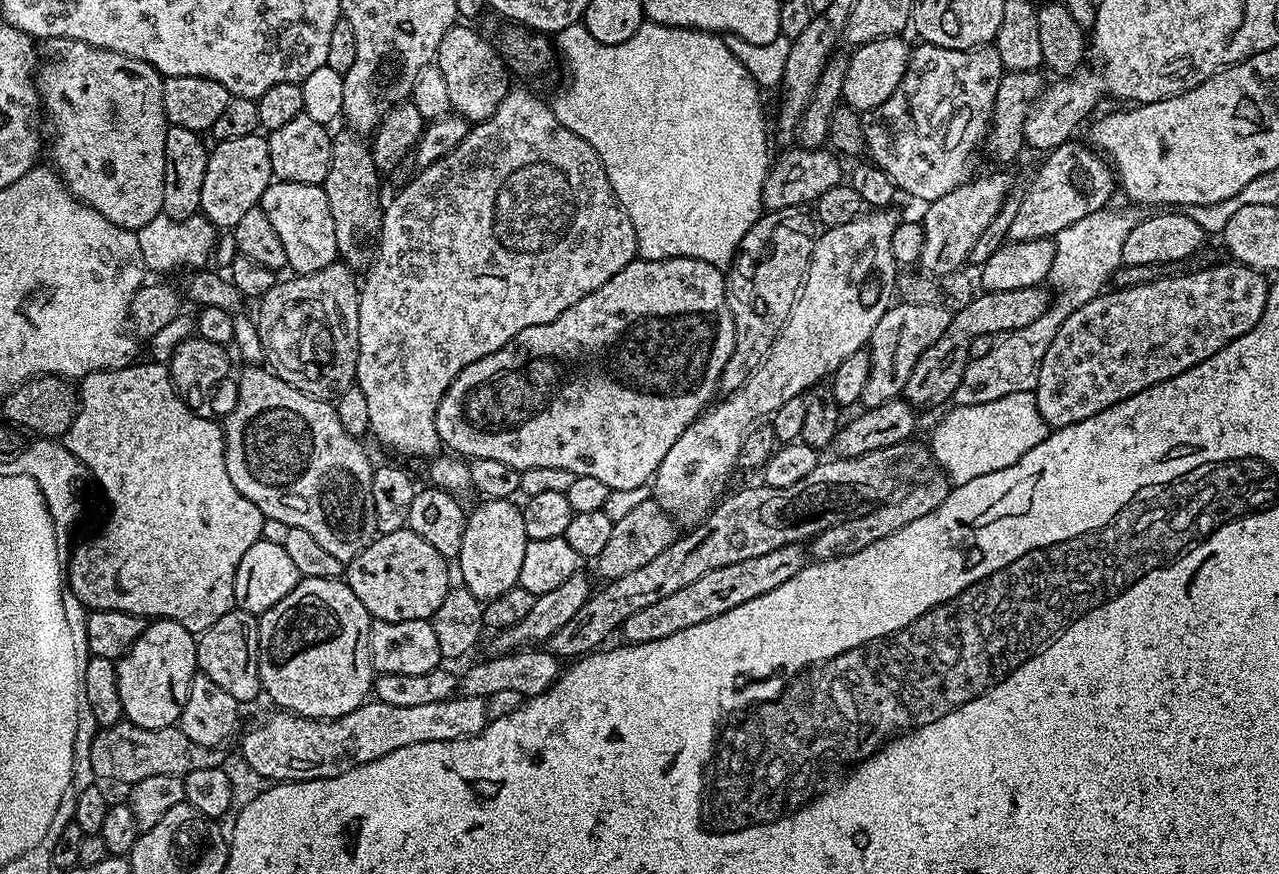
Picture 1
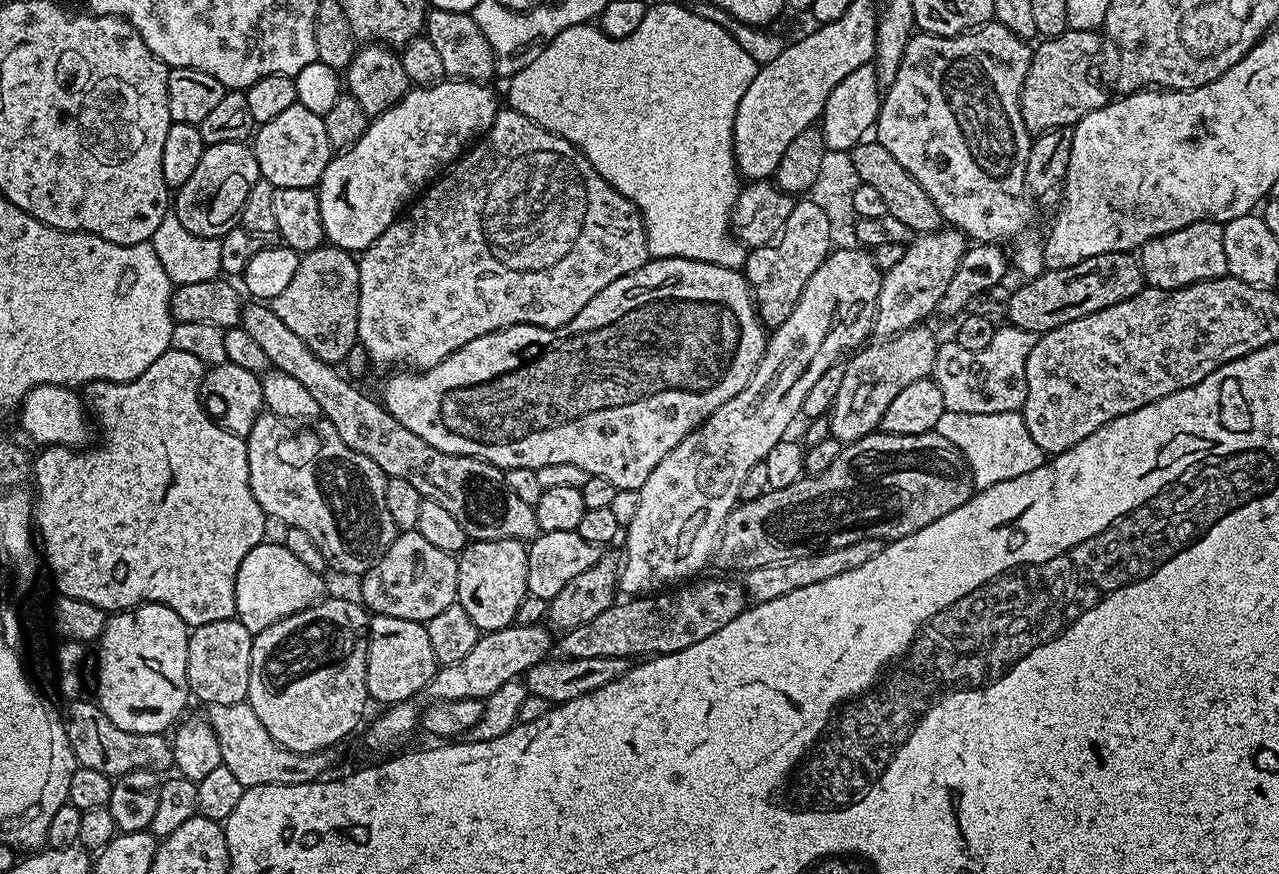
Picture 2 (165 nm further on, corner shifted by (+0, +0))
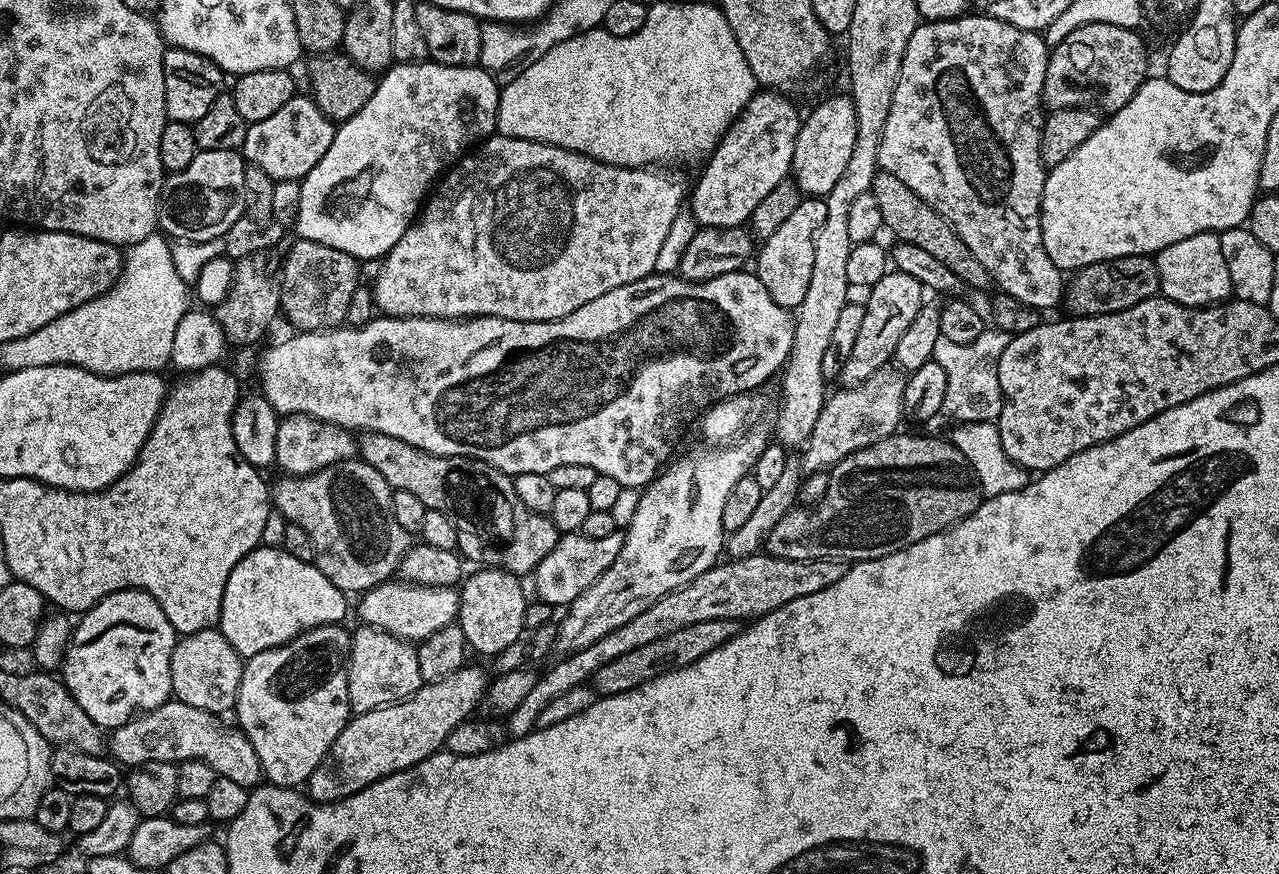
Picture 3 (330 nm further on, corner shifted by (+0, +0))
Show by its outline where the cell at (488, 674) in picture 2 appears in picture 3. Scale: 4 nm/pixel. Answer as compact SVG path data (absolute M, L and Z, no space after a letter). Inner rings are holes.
M465 666L454 670L454 674L446 674L446 678L421 684L420 689L406 700L397 704L387 704L369 712L353 715L348 725L334 738L334 746L326 754L326 758L314 770L314 774L306 781L307 795L318 802L341 800L374 782L383 776L406 770L426 757L433 756L444 748L444 739L458 726L458 722L469 719L479 709L484 692L490 685L490 676L480 668Z

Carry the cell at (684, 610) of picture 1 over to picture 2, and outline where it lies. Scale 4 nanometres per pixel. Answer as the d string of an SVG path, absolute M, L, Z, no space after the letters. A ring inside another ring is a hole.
M704 578L681 583L659 594L645 594L614 602L609 608L602 610L598 618L563 633L558 640L559 655L566 660L619 656L651 658L665 652L686 650L686 646L702 642L702 638L710 638L710 634L722 630L726 622L734 622L734 618L744 612L746 593L737 581L735 584L732 580L700 579Z

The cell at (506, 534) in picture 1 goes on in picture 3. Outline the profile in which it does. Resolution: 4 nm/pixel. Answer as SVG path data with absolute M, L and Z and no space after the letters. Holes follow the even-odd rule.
M480 566L475 570L477 572L469 580L467 577L459 589L458 623L473 653L492 656L495 652L506 651L520 635L525 635L524 611L529 601L524 597L517 573L509 572L504 566Z

